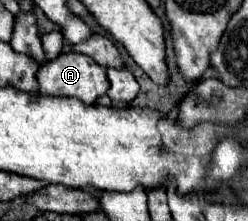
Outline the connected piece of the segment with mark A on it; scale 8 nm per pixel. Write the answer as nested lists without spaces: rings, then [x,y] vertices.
[[[62,52],[58,58],[46,62],[46,66],[40,66],[36,80],[40,84],[42,94],[58,94],[58,96],[76,96],[86,104],[92,104],[98,96],[106,94],[108,90],[108,78],[106,68],[96,64],[90,56],[78,54],[78,52]]]

